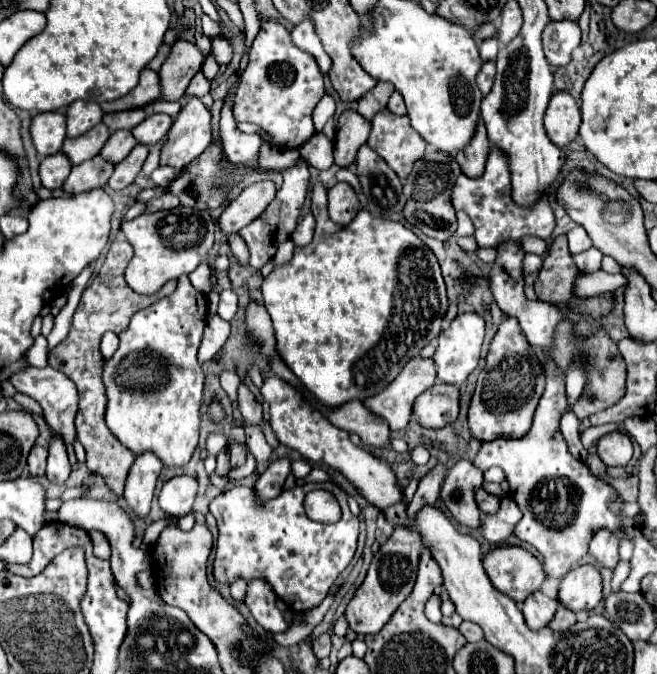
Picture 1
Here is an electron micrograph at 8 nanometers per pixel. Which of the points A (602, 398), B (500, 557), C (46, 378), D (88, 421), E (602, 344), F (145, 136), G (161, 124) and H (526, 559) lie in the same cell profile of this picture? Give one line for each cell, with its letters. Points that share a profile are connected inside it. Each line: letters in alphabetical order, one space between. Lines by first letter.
A E
B H
C
D
F G

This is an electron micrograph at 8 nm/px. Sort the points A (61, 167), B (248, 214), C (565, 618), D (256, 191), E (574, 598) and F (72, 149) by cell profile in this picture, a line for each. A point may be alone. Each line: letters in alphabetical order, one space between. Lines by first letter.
A
B D
C
E
F

